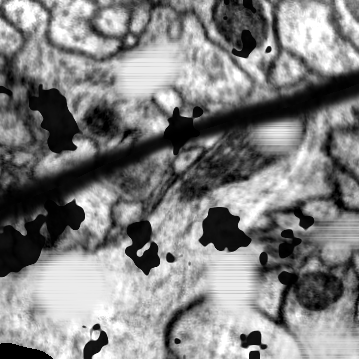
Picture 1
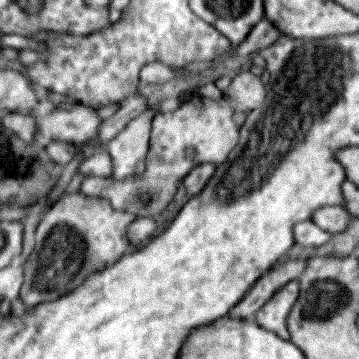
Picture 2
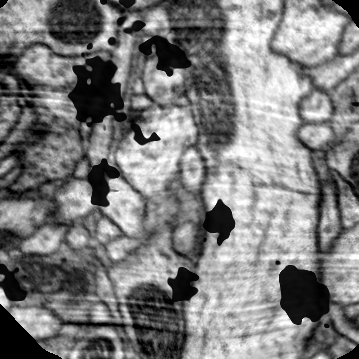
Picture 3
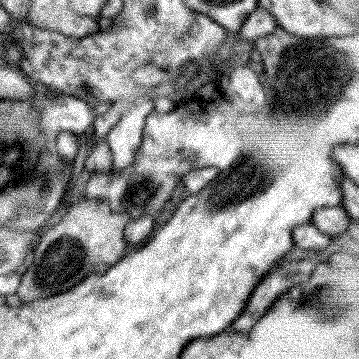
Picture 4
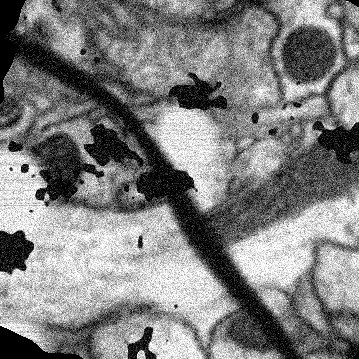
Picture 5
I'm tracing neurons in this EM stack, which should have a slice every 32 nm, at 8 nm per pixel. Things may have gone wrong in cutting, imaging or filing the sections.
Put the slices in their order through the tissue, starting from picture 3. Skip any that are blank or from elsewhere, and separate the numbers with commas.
3, 5, 2, 4, 1

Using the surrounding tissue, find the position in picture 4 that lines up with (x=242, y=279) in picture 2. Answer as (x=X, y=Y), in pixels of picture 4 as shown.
(x=239, y=291)

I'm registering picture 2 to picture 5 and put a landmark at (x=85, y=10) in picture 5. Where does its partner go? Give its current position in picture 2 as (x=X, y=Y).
(x=14, y=62)

